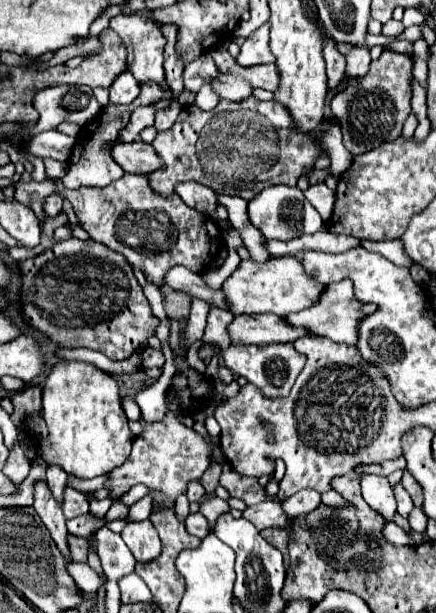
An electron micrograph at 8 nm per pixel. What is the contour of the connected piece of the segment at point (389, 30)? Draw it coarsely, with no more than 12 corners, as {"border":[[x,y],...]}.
{"border":[[390,19],[382,27],[382,35],[398,37],[404,31],[402,22]]}

